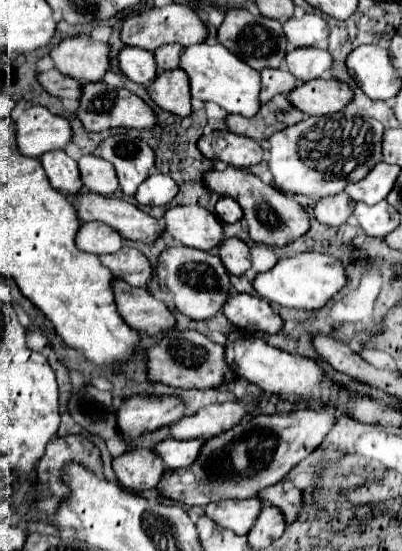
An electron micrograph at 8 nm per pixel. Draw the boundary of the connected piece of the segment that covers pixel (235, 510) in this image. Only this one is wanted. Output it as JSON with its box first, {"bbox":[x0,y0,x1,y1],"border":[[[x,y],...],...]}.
{"bbox":[204,499,262,535],"border":[[[258,499],[250,501],[216,501],[204,507],[206,517],[210,517],[218,527],[230,529],[236,535],[246,535],[250,525],[254,525],[254,517],[258,517],[262,505]]]}

